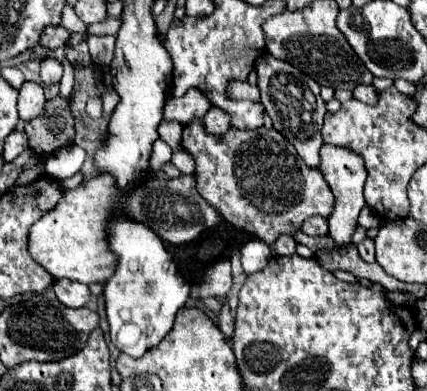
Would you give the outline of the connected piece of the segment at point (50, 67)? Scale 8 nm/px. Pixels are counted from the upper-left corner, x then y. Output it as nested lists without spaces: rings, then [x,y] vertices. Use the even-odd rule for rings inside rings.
[[[47,57],[41,61],[41,83],[49,85],[49,83],[59,83],[63,75],[63,65],[61,61]]]

